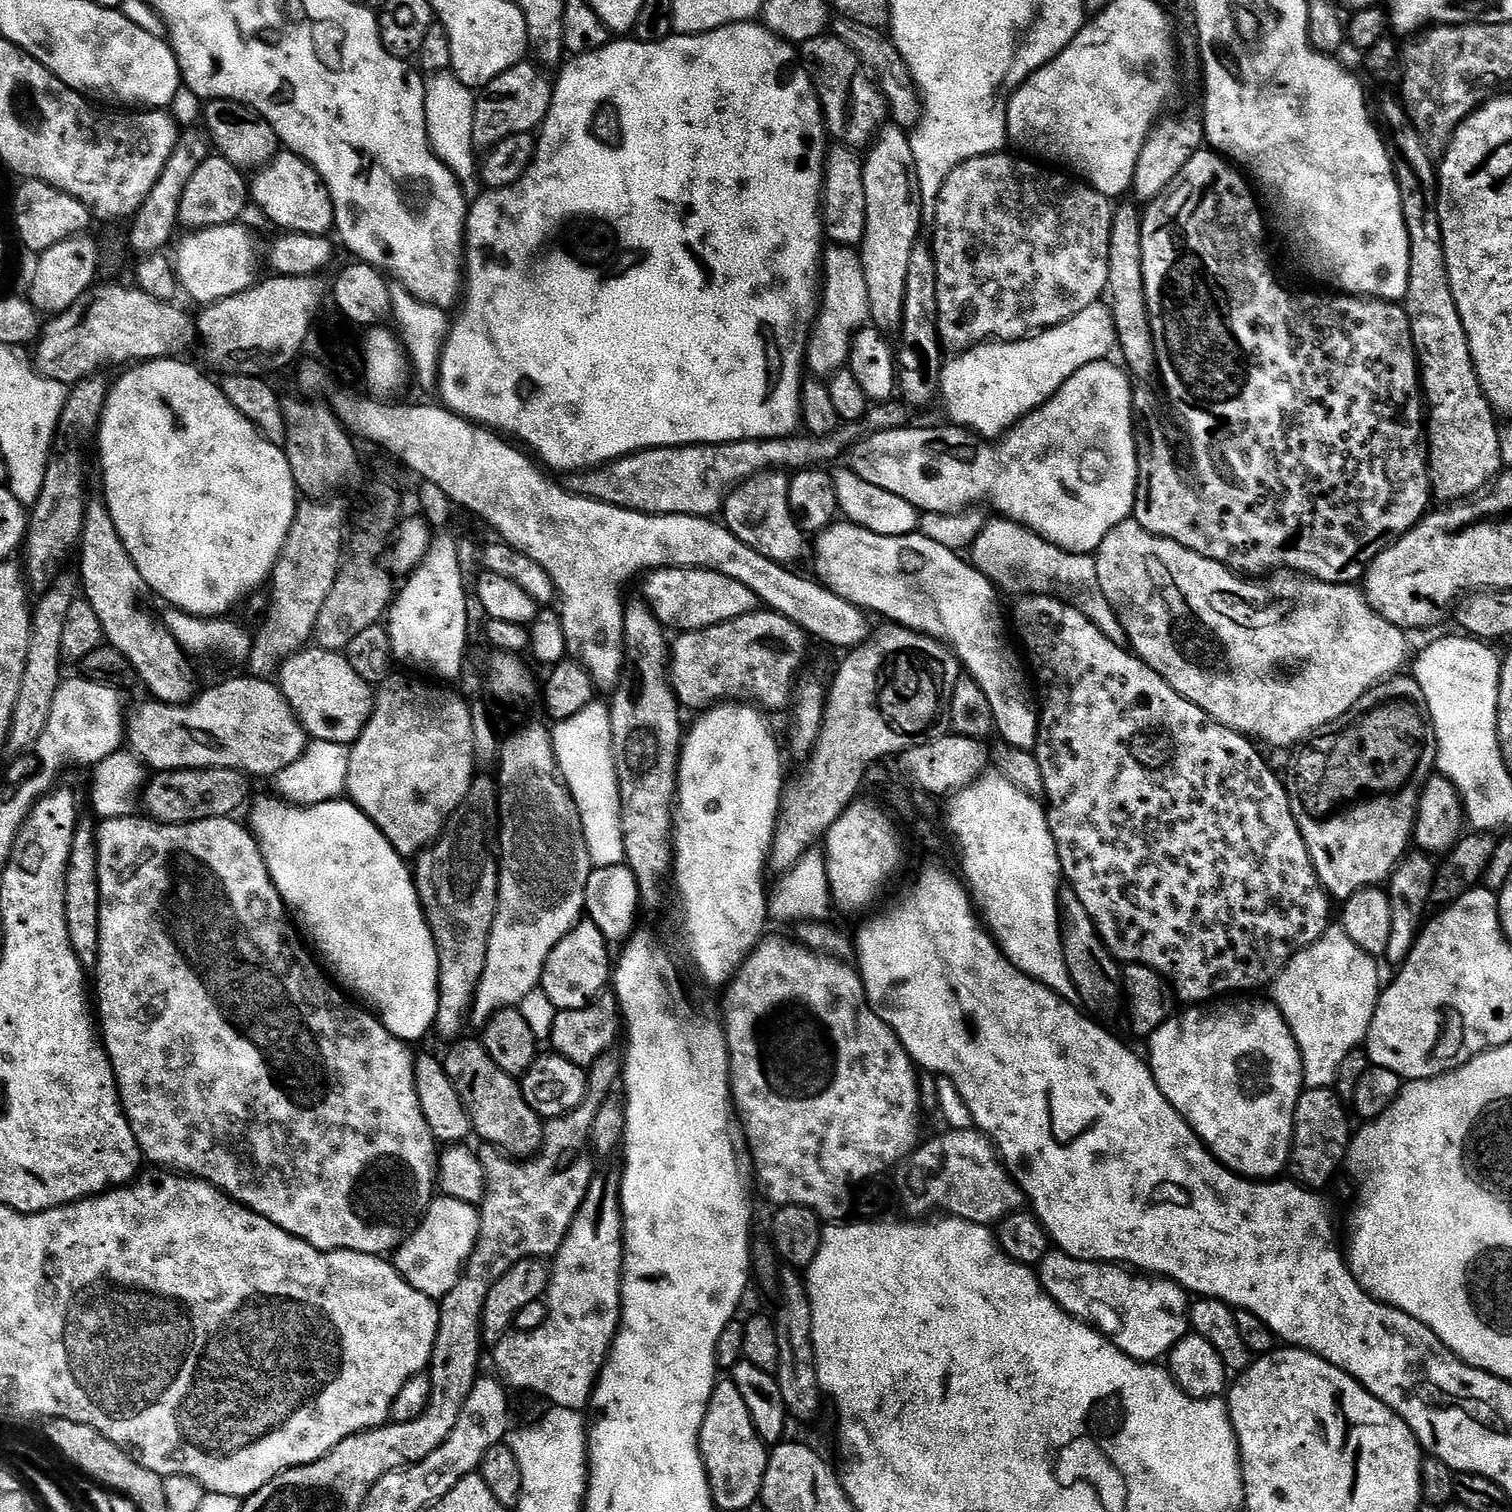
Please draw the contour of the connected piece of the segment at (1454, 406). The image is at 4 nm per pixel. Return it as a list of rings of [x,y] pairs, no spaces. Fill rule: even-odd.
[[[1454,312],[1434,316],[1432,320],[1426,320],[1424,316],[1418,316],[1416,320],[1416,348],[1420,348],[1420,356],[1424,360],[1424,380],[1428,388],[1430,406],[1433,406],[1434,417],[1426,424],[1426,442],[1428,445],[1428,463],[1431,477],[1434,479],[1434,490],[1447,500],[1463,499],[1479,493],[1480,486],[1486,482],[1490,466],[1497,463],[1501,454],[1499,445],[1500,431],[1496,426],[1496,412],[1491,405],[1484,389],[1477,380],[1471,353],[1467,342],[1467,336],[1463,324]],[[1452,378],[1456,379],[1450,384]]]

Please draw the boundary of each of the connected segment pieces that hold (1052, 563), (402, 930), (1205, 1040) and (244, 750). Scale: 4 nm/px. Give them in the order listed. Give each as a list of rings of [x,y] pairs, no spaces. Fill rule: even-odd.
[[[1011,518],[1000,519],[1004,520],[989,519],[972,544],[970,556],[975,566],[987,574],[994,574],[997,581],[1007,576],[1020,576],[1021,586],[1028,588],[1024,590],[1044,590],[1058,574],[1055,569],[1061,564],[1060,548]]]
[[[266,796],[256,801],[250,820],[256,824],[254,835],[259,840],[268,873],[284,903],[290,906],[300,904],[304,916],[320,928],[320,940],[332,944],[332,952],[336,952],[336,956],[356,972],[360,988],[372,992],[368,1004],[386,1026],[392,1024],[391,1035],[401,1042],[422,1039],[440,1015],[440,958],[439,952],[432,952],[434,940],[428,940],[430,926],[424,928],[427,918],[420,920],[424,910],[409,861],[396,852],[382,830],[351,799],[337,798],[297,806],[287,804],[281,797],[273,797]]]
[[[1275,1003],[1273,1005],[1260,1004],[1253,1012],[1248,1013],[1234,1006],[1206,1005],[1208,1004],[1187,1005],[1186,1010],[1174,1018],[1167,1017],[1158,1029],[1147,1037],[1148,1052],[1152,1055],[1152,1060],[1150,1059],[1152,1076],[1156,1079],[1158,1087],[1164,1084],[1164,1088],[1168,1088],[1168,1092],[1164,1095],[1166,1099],[1172,1096],[1170,1102],[1176,1100],[1176,1104],[1180,1104],[1180,1108],[1184,1108],[1184,1112],[1188,1112],[1188,1117],[1192,1116],[1192,1120],[1196,1120],[1194,1130],[1200,1128],[1198,1132],[1204,1132],[1204,1136],[1208,1136],[1207,1143],[1213,1147],[1214,1156],[1227,1162],[1229,1168],[1232,1168],[1236,1173],[1240,1173],[1240,1175],[1257,1180],[1271,1180],[1279,1177],[1285,1171],[1283,1168],[1287,1169],[1290,1164],[1292,1133],[1296,1130],[1296,1103],[1302,1089],[1305,1087],[1300,1048],[1296,1044],[1291,1026]]]
[[[248,676],[224,681],[216,690],[204,692],[195,704],[200,716],[204,716],[204,724],[208,724],[208,728],[216,728],[215,736],[220,736],[220,740],[224,740],[224,744],[236,752],[240,770],[252,776],[275,778],[304,757],[310,736],[277,685],[275,688],[264,681],[267,679]]]

